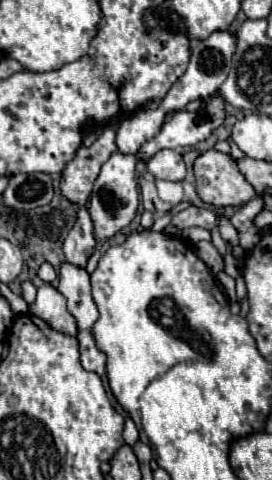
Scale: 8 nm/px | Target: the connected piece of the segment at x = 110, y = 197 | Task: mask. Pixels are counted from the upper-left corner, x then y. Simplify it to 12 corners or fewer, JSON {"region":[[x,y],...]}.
{"region":[[115,152],[91,192],[97,250],[137,212],[135,156]]}

